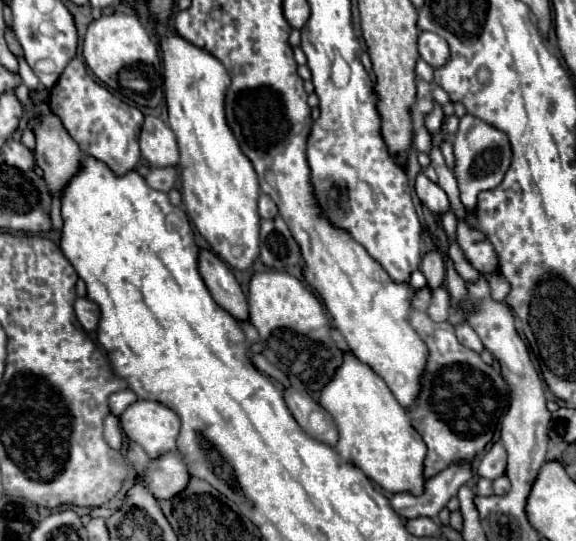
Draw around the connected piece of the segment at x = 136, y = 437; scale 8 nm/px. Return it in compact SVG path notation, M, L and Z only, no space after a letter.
M139 399L129 405L119 419L127 439L139 443L151 459L177 449L175 439L179 435L181 421L169 407Z

